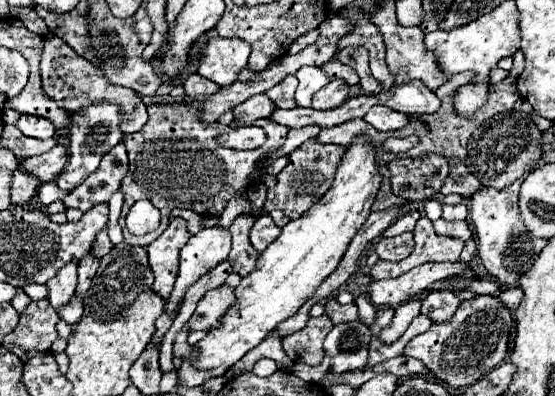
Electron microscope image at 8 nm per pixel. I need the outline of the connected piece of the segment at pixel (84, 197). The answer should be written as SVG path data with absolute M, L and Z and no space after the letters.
M119 142L105 154L105 158L93 174L81 186L71 190L69 196L63 198L63 204L67 208L77 208L81 212L87 212L97 204L107 204L109 198L119 190L119 184L125 178L127 170L127 152L123 142Z

